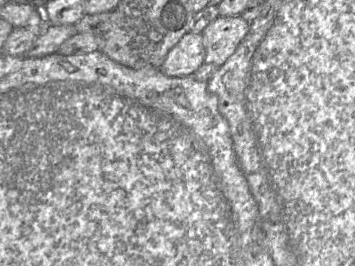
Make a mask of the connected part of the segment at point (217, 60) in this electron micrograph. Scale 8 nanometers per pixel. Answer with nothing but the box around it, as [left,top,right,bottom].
[202,16,250,67]

